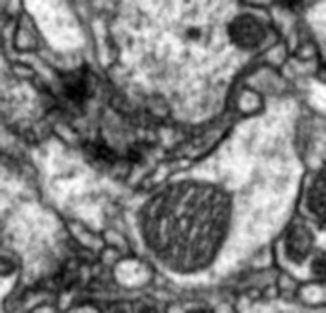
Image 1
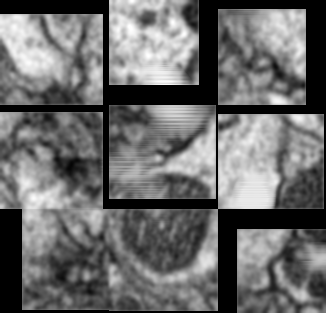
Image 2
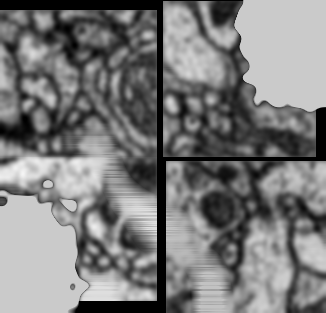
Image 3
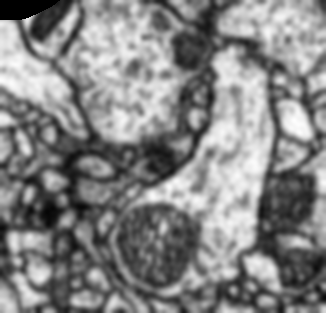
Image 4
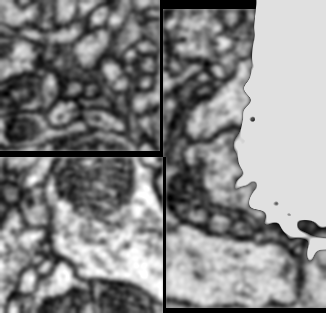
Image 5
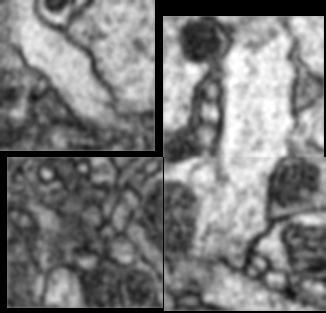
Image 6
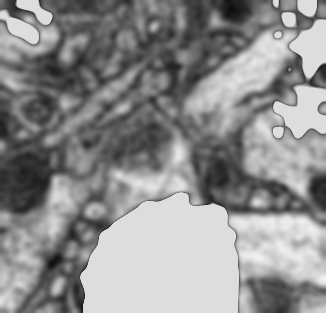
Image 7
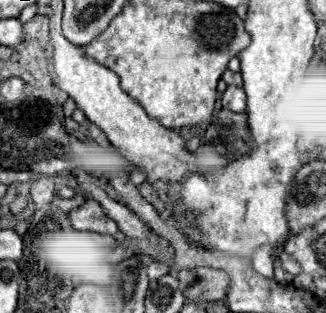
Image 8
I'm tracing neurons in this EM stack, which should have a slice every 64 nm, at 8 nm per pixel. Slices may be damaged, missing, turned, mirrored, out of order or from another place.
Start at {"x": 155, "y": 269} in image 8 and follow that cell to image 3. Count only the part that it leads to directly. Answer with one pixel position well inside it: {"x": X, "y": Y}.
{"x": 92, "y": 123}

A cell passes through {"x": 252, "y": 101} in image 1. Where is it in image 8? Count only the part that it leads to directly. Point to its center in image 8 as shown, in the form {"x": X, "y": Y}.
{"x": 235, "y": 98}

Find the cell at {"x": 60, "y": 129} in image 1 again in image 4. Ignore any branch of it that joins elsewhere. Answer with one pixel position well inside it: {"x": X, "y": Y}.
{"x": 33, "y": 189}

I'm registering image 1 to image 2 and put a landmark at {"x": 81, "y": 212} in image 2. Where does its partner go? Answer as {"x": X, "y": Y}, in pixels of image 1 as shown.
{"x": 82, "y": 210}

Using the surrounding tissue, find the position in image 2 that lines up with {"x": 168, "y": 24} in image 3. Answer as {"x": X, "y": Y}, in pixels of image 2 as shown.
{"x": 11, "y": 23}

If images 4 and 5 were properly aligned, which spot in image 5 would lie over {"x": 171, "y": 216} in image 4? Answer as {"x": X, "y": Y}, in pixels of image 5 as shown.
{"x": 120, "y": 196}

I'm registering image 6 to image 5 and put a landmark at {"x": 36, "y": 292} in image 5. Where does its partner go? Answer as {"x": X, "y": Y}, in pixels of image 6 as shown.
{"x": 285, "y": 272}

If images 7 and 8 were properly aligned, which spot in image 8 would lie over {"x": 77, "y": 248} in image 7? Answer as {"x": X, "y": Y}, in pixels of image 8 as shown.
{"x": 302, "y": 278}

